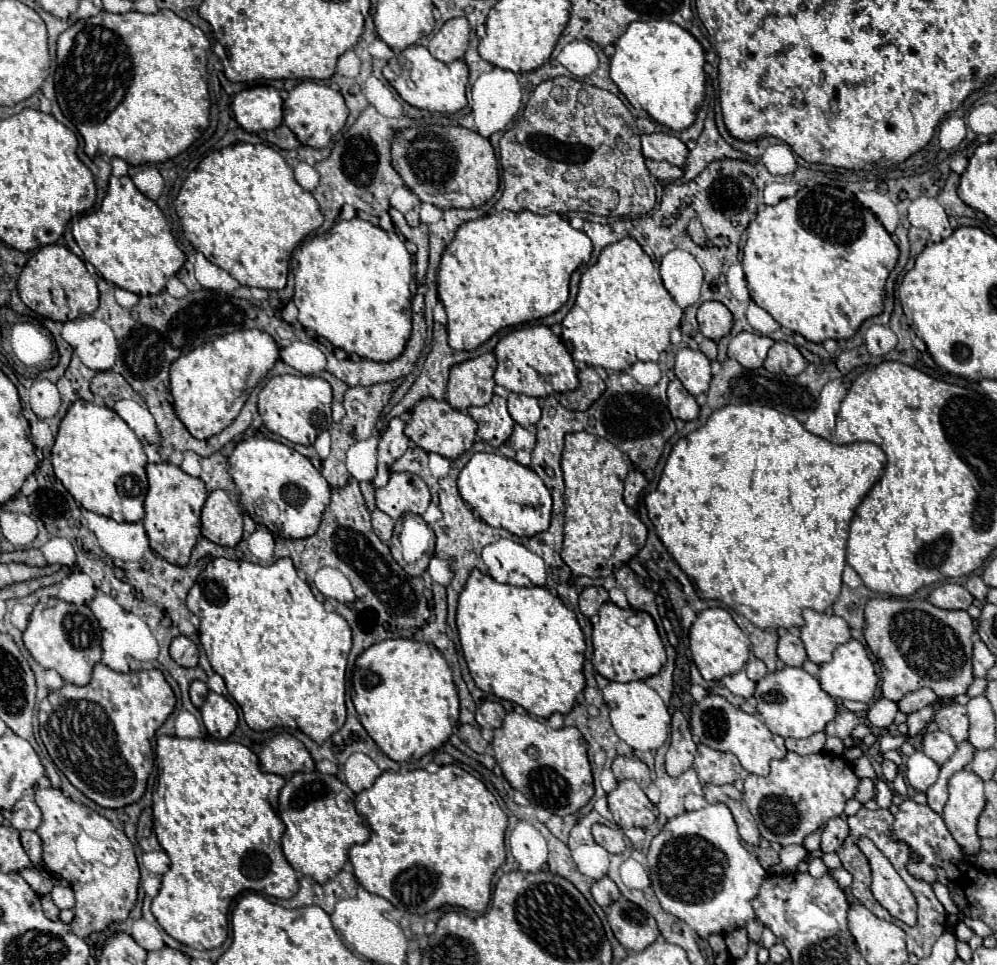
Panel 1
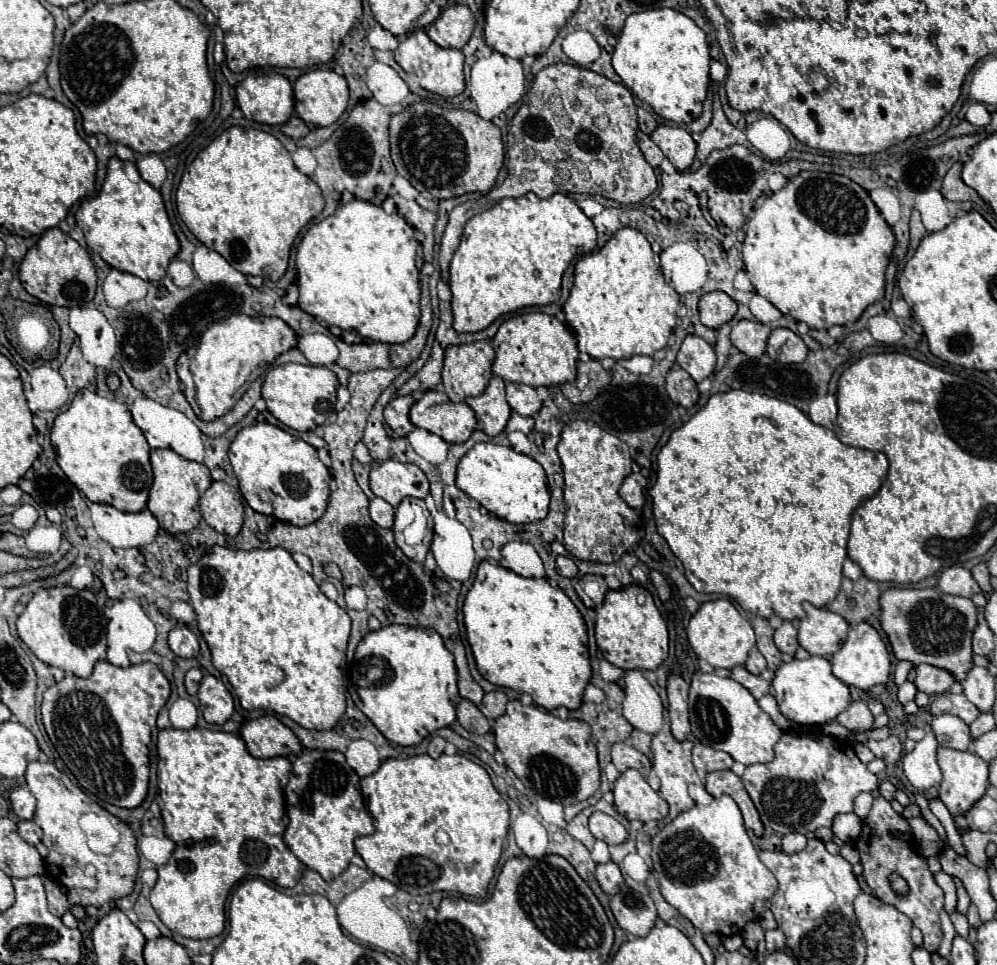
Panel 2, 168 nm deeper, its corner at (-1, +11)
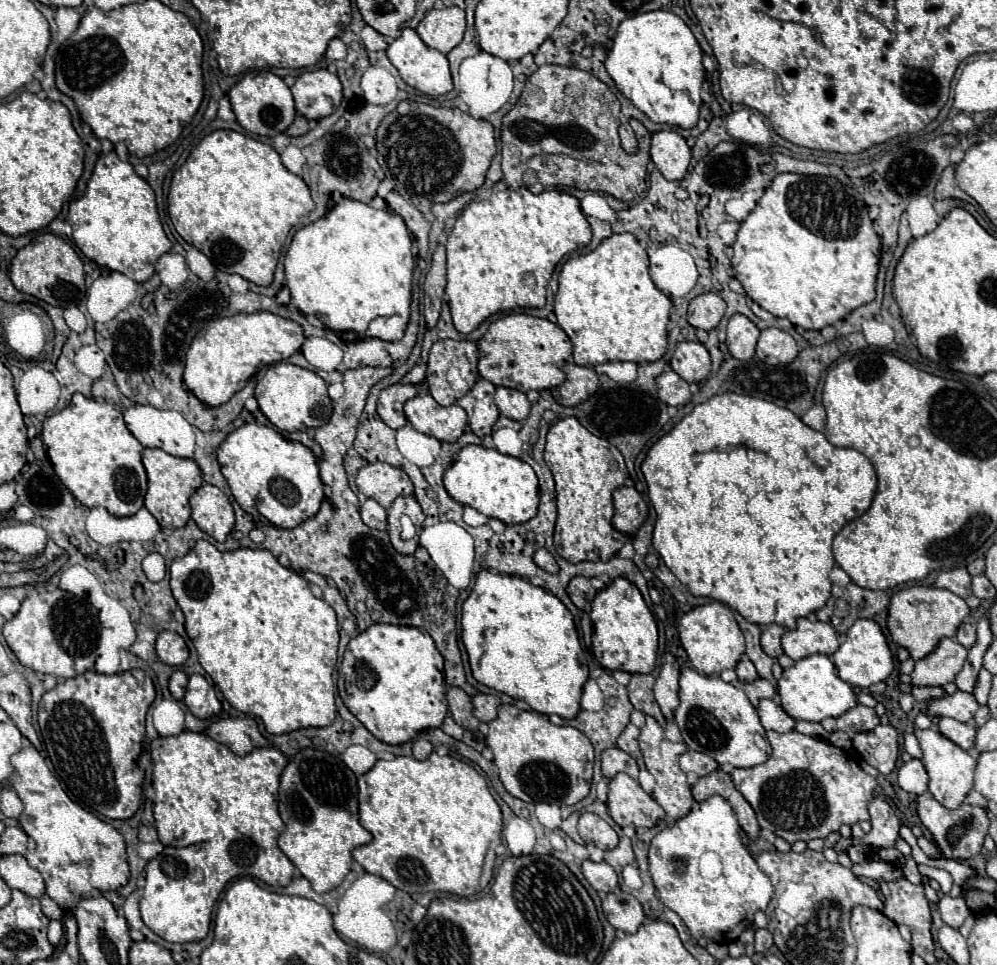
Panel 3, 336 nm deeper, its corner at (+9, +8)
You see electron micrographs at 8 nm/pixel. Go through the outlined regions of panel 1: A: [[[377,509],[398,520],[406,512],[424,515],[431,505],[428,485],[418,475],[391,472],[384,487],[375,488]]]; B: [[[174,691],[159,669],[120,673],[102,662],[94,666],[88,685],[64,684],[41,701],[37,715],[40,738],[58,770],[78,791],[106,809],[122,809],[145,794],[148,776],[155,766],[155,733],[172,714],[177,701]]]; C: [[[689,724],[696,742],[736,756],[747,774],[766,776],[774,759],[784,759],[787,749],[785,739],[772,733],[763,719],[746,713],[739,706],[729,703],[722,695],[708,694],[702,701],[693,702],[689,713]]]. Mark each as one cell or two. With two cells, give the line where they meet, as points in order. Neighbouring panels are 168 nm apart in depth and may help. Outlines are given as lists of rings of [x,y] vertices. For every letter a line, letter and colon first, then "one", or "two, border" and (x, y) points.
A: one
B: one
C: one

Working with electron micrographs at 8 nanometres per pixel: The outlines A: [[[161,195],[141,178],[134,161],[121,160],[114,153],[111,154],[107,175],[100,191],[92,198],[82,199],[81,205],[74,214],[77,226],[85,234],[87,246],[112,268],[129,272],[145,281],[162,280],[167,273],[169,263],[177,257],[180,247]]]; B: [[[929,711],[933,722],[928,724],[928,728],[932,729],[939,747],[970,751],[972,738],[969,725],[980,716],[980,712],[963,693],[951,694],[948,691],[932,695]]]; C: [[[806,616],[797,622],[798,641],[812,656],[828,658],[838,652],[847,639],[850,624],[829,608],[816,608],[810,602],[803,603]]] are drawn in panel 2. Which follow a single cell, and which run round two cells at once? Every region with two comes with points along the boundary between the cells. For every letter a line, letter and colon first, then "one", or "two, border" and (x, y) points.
A: one
B: two, border (931, 716), (938, 713), (952, 713), (960, 717), (968, 725)
C: one

